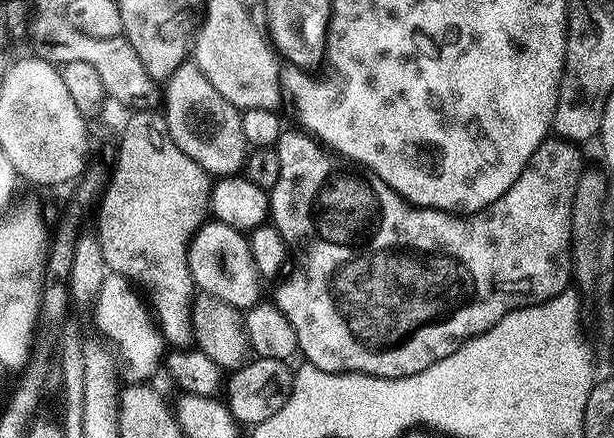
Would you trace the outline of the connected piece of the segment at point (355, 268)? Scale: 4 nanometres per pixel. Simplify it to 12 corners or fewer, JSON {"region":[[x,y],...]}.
{"region":[[276,144],[274,306],[328,373],[418,375],[572,283],[577,146],[432,211]]}

